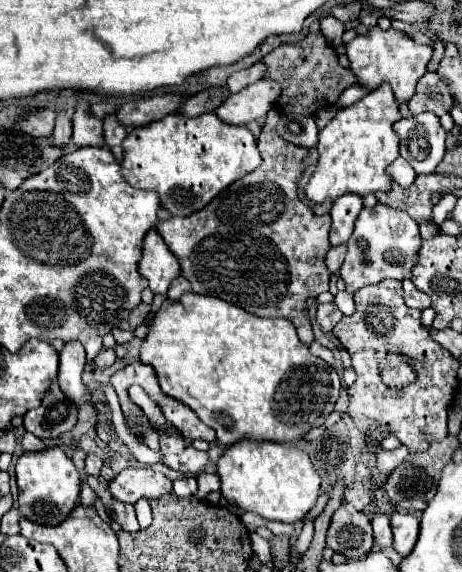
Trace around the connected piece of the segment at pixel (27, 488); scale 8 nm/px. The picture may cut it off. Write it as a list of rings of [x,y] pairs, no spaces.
[[[52,447],[38,453],[24,453],[16,463],[16,479],[18,479],[18,511],[32,523],[40,525],[58,525],[62,523],[80,499],[80,473],[76,465],[60,447]]]

